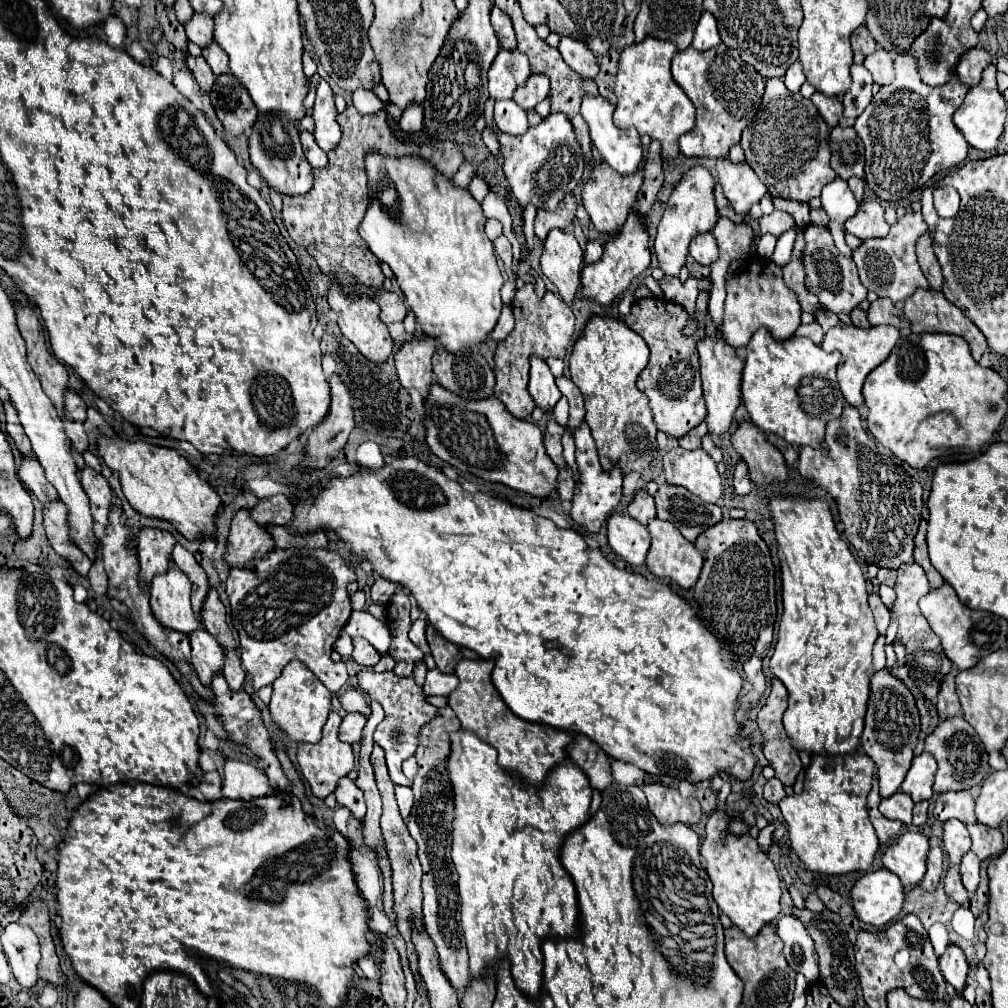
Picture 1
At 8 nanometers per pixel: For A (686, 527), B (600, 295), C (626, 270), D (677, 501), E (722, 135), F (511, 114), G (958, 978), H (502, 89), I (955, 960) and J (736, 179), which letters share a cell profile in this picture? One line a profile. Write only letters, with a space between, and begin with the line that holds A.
A D
B C
E
F
G I
H
J

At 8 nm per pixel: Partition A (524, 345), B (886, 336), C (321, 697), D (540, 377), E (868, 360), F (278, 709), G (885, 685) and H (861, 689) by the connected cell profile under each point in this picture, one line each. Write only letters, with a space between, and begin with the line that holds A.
A
B E
C F
D
G
H

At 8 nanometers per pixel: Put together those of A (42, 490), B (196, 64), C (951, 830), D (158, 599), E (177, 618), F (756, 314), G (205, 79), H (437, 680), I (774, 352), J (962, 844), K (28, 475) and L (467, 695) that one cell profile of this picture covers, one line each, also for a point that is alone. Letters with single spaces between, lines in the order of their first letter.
A K
B G
C J
D E
F
H
I
L

